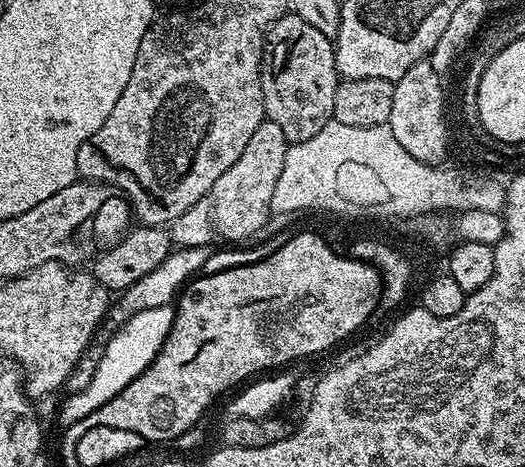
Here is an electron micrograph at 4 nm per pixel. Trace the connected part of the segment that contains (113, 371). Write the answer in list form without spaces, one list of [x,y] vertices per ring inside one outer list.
[[[169,304],[158,308],[148,308],[146,312],[138,312],[130,316],[130,320],[126,320],[126,324],[111,335],[112,339],[104,342],[104,351],[98,360],[98,368],[94,368],[94,376],[90,384],[86,384],[82,392],[74,392],[65,397],[65,402],[60,406],[61,427],[67,428],[78,424],[78,420],[86,420],[90,412],[98,412],[98,408],[102,408],[106,400],[114,400],[114,396],[118,396],[118,392],[122,392],[126,384],[142,376],[142,372],[146,372],[154,356],[158,356],[174,324],[175,315],[175,305]]]

